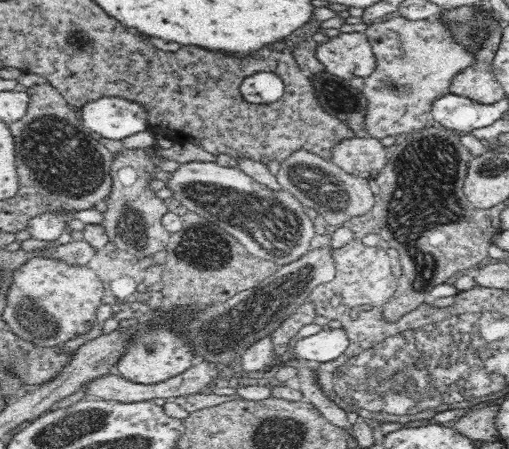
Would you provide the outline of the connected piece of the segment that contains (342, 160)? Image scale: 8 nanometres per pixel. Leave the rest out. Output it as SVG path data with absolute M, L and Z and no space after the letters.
M374 137L341 140L332 147L331 157L345 172L368 181L375 179L388 160L385 146Z

